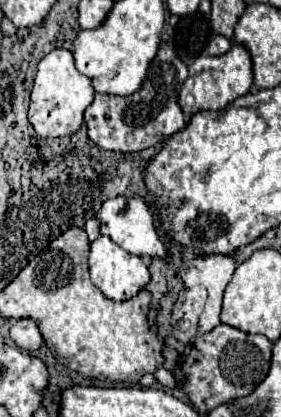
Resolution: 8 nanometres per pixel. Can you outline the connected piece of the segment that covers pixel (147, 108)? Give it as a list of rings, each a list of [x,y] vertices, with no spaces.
[[[162,42],[148,70],[148,80],[144,82],[140,92],[132,96],[94,94],[94,102],[84,112],[84,122],[88,126],[90,140],[94,140],[100,148],[112,152],[140,152],[180,132],[186,126],[186,120],[178,104],[178,94],[186,78],[186,64],[174,54],[173,48]]]

